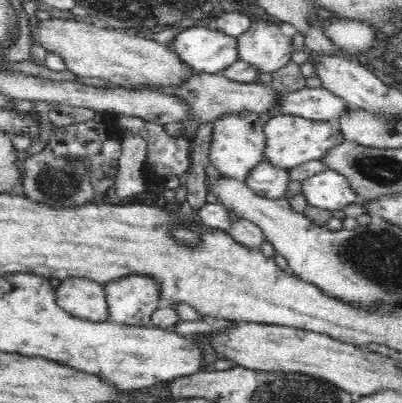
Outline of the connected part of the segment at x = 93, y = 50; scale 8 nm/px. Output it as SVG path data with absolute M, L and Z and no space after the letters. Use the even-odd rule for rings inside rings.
M55 16L49 20L39 20L36 29L31 32L31 44L33 41L47 51L61 55L67 65L66 69L76 76L109 80L117 87L133 89L141 84L181 86L194 72L189 65L179 60L179 55L167 43L159 43L146 34L134 35L125 29L111 29L87 21Z

